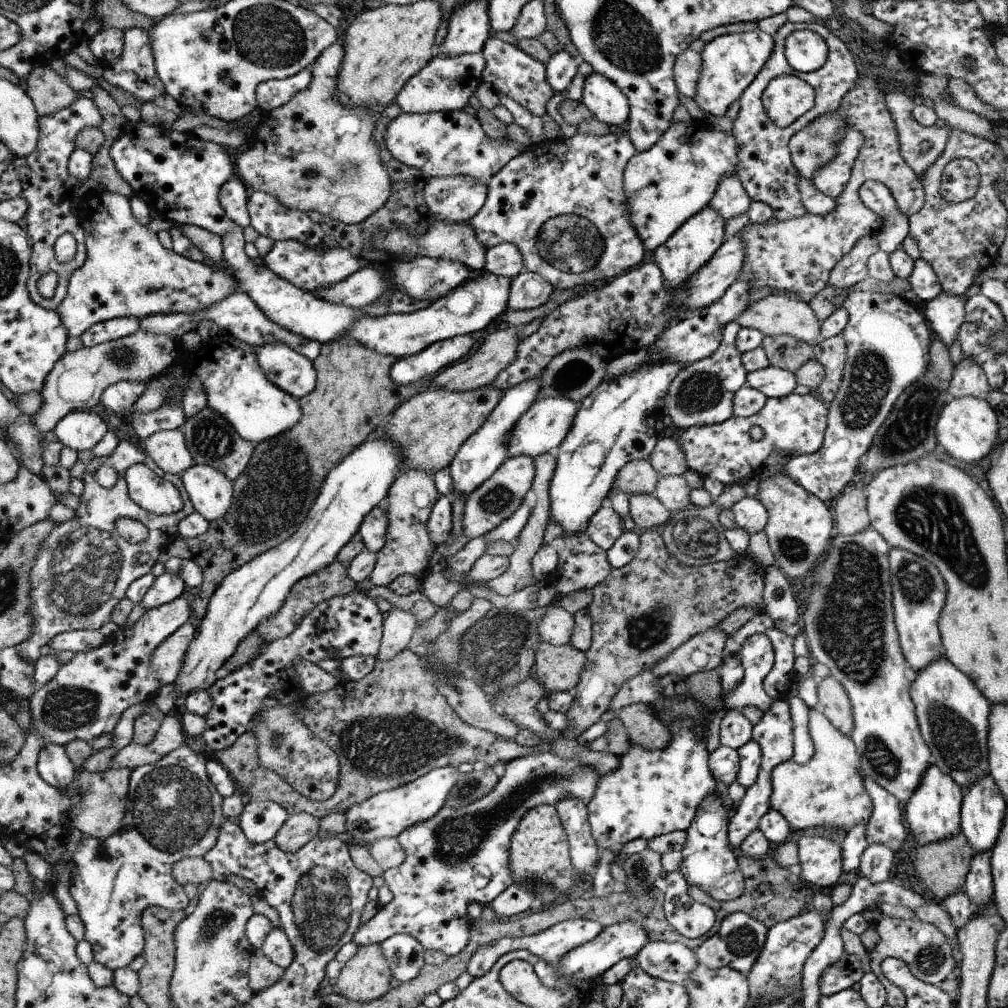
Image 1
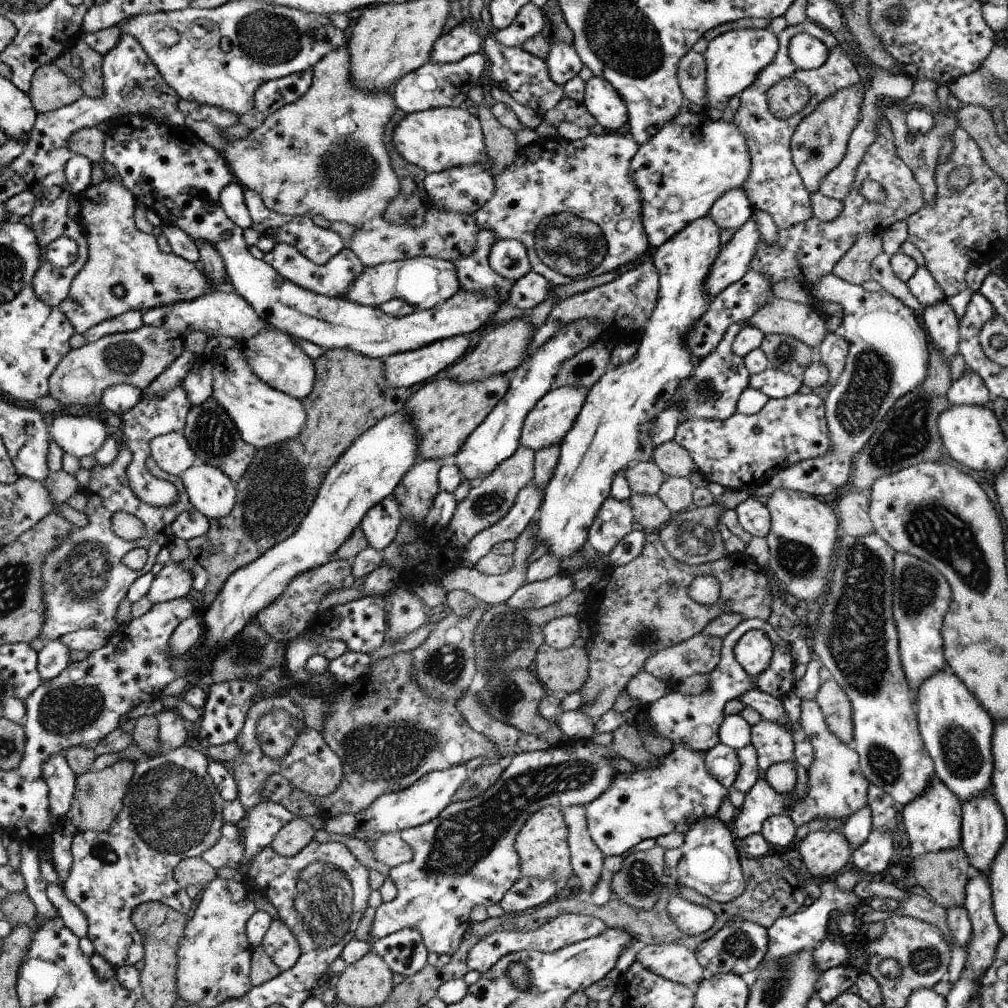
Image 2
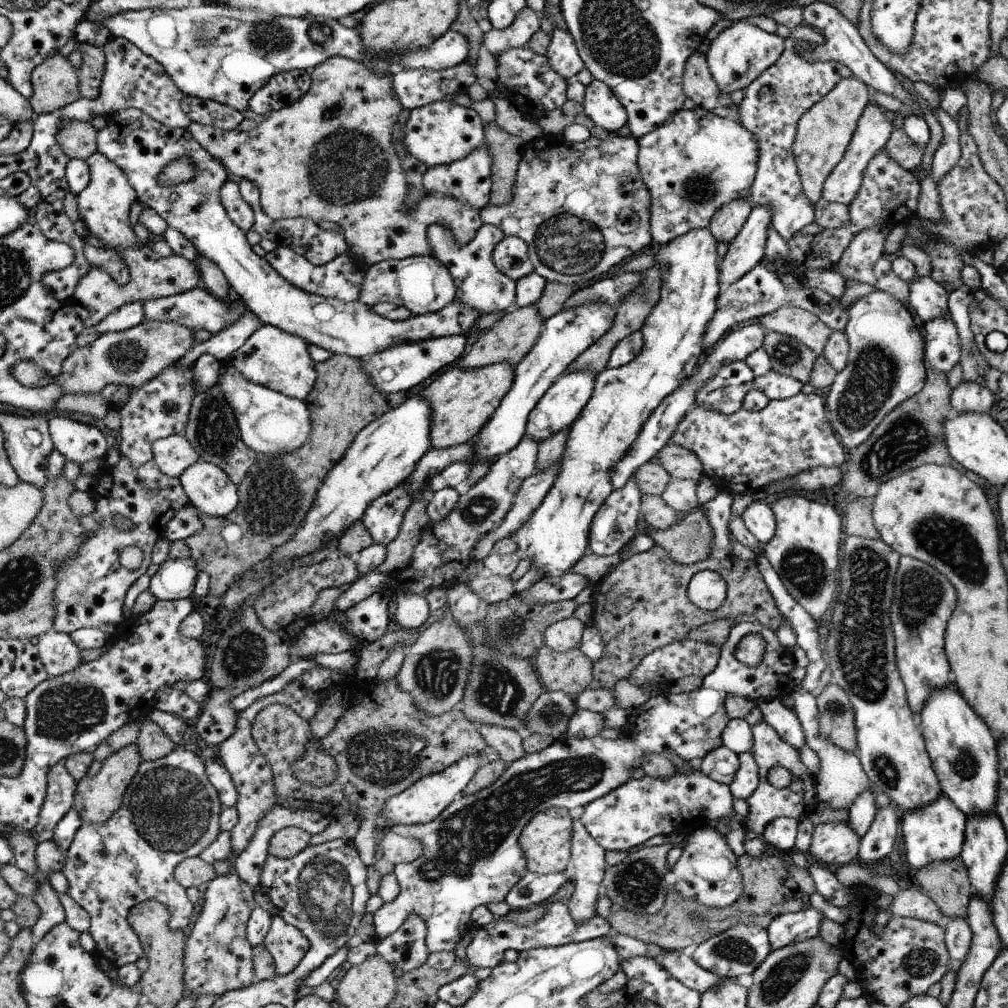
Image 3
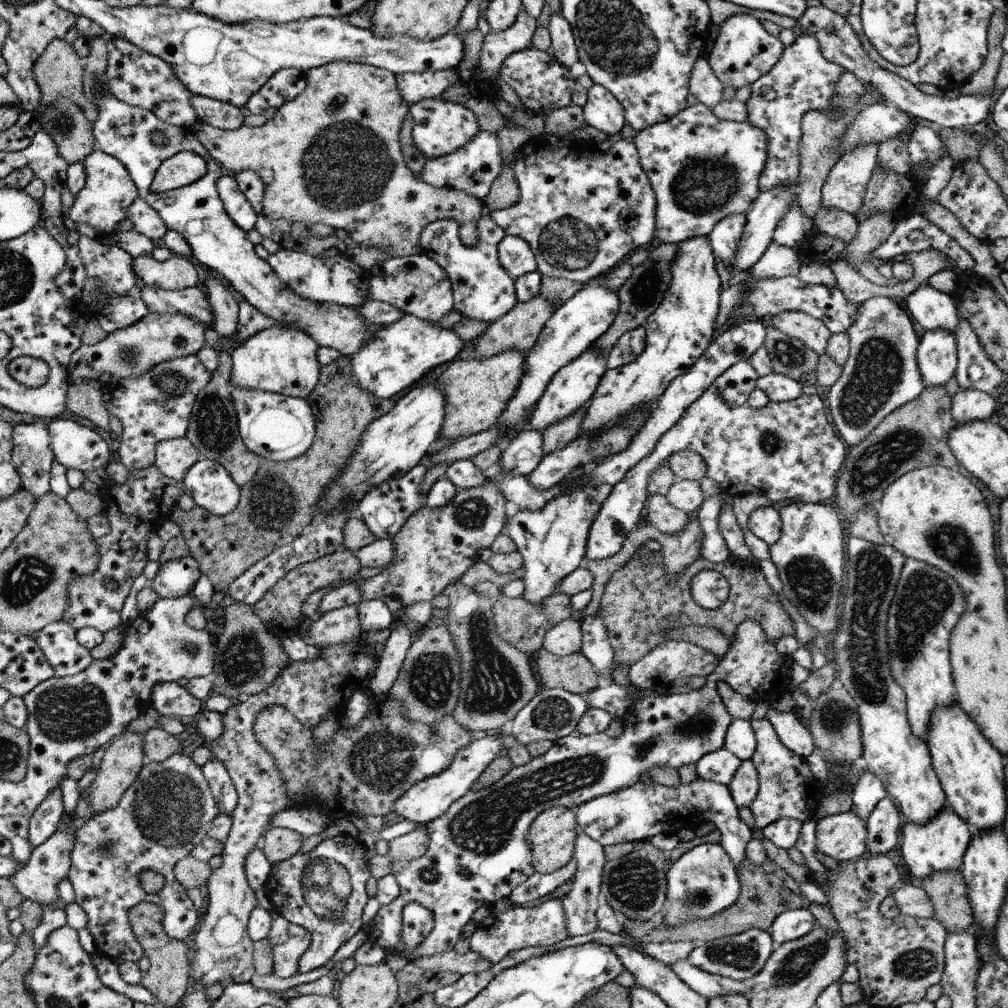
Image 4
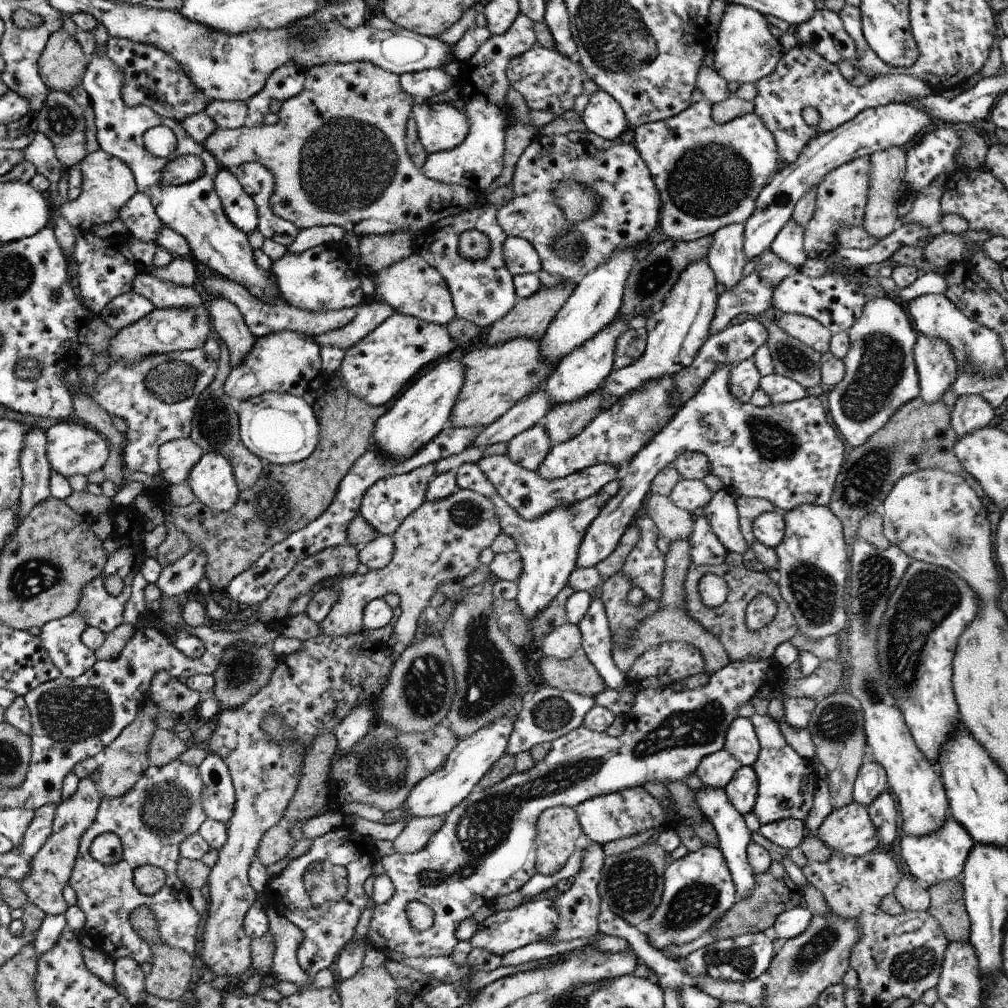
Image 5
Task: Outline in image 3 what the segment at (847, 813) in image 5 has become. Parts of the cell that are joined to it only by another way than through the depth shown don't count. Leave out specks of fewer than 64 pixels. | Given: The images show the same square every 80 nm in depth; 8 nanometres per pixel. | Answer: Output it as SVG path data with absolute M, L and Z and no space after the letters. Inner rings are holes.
M826 823L814 827L808 853L818 864L841 867L856 860L861 838L844 823Z

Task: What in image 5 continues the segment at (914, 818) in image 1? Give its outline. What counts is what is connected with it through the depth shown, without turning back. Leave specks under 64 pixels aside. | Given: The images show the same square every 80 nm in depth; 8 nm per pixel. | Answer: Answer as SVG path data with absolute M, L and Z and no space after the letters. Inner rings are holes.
M954 817L945 818L940 828L924 836L904 835L900 840L900 854L908 864L911 877L928 887L947 880L960 880L963 868L975 842L970 833Z

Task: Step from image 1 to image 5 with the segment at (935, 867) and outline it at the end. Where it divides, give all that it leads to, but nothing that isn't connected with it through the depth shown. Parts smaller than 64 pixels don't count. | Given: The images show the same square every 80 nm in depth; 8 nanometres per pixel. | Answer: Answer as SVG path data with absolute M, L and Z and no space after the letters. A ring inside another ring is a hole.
M947 880L927 887L931 903L930 913L939 922L949 941L970 940L971 922L964 902L964 891L961 880Z

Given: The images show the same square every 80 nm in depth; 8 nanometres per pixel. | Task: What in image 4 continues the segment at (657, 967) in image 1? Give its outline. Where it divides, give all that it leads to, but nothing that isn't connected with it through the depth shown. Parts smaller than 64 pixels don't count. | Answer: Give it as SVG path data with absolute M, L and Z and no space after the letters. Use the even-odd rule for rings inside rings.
M687 959L677 960L670 965L670 968L684 984L687 984L693 991L701 994L705 999L734 993L742 993L748 996L751 991L751 989L746 991L746 986L740 981L713 975L690 964Z

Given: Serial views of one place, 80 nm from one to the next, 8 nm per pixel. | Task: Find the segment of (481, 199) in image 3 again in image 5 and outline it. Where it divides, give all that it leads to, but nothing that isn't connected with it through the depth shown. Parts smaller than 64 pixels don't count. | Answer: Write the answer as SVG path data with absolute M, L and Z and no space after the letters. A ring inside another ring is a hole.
M520 13L512 26L501 35L490 37L467 60L460 62L460 96L466 101L464 112L470 123L468 136L451 151L438 151L428 155L421 171L432 180L447 185L462 185L482 196L492 182L500 176L504 166L505 128L504 113L509 113L505 102L511 84L507 70L511 60L536 45L533 20Z

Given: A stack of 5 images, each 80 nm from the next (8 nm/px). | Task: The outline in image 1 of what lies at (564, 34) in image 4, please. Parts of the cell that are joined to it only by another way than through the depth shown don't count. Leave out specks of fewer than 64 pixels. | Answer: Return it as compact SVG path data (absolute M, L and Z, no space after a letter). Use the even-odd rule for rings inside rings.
M560 51L551 55L550 60L546 64L545 79L553 89L554 94L564 92L572 78L578 72L580 59L570 56L566 51Z

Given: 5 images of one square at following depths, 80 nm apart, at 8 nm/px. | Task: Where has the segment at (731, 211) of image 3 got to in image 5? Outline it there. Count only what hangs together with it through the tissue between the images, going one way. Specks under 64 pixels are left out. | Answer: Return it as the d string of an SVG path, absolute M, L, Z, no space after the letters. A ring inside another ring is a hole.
M743 224L723 226L711 235L711 245L706 260L712 267L718 283L724 284L726 291L738 284L742 269L748 262L743 253Z

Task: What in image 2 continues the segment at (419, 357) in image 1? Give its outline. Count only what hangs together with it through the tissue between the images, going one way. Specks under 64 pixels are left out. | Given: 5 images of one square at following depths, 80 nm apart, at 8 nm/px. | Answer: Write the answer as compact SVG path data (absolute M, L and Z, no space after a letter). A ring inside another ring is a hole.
M467 335L453 336L415 351L382 359L387 381L394 388L410 388L414 384L426 382L459 361L468 352L468 342Z

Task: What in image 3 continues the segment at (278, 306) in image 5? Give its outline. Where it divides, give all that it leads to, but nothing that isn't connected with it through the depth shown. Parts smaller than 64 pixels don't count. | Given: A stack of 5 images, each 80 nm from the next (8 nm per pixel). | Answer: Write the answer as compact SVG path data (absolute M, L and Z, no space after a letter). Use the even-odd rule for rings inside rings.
M247 310L243 318L230 325L227 330L212 335L205 342L194 345L184 358L175 363L175 366L178 369L188 369L203 354L211 354L219 362L232 358L233 352L236 352L248 340L248 337L262 326L262 322L250 310Z

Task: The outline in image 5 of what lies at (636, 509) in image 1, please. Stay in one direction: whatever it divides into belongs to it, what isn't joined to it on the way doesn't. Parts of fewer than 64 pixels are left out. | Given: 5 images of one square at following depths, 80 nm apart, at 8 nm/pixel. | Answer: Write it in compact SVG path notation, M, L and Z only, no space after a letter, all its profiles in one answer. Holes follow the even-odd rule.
M652 493L643 511L656 523L660 536L670 542L690 538L696 515L678 508L666 495Z

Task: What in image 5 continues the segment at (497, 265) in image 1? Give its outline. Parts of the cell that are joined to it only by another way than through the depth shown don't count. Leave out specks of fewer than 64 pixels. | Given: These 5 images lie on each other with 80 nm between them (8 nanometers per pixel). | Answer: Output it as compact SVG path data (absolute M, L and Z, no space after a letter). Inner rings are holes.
M506 237L503 244L503 259L513 276L524 273L537 274L542 270L541 260L533 244L520 237Z

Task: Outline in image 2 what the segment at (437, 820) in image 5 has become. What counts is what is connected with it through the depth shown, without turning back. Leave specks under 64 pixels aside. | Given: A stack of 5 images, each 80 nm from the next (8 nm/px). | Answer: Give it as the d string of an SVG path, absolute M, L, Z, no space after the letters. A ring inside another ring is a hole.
M398 833L374 837L374 857L390 868L410 862L413 857L411 846Z

